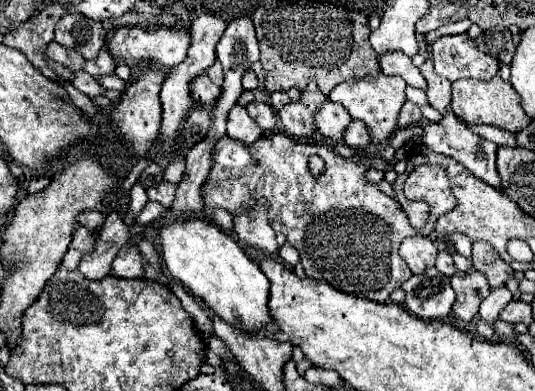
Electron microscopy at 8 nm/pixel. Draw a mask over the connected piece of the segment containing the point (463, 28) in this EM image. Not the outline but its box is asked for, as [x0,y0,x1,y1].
[426,18,472,42]

